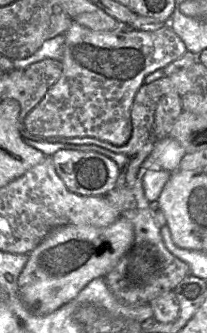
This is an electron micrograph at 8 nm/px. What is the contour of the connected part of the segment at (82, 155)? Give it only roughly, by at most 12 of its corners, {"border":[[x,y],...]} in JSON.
{"border":[[59,150],[67,189],[105,196],[121,173],[96,152]]}

